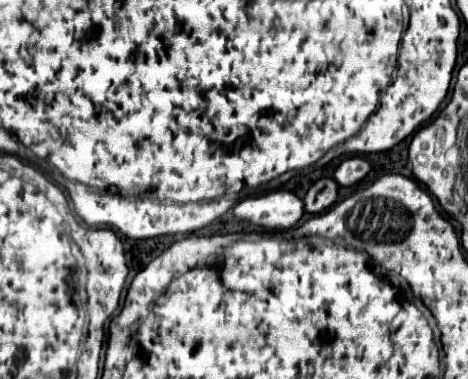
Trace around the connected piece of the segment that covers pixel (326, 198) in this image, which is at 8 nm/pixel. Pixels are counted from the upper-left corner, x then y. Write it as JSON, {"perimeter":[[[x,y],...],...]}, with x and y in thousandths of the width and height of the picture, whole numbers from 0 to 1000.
{"perimeter":[[[682,470],[652,512],[652,559],[682,565],[720,533],[720,480],[712,470]]]}

